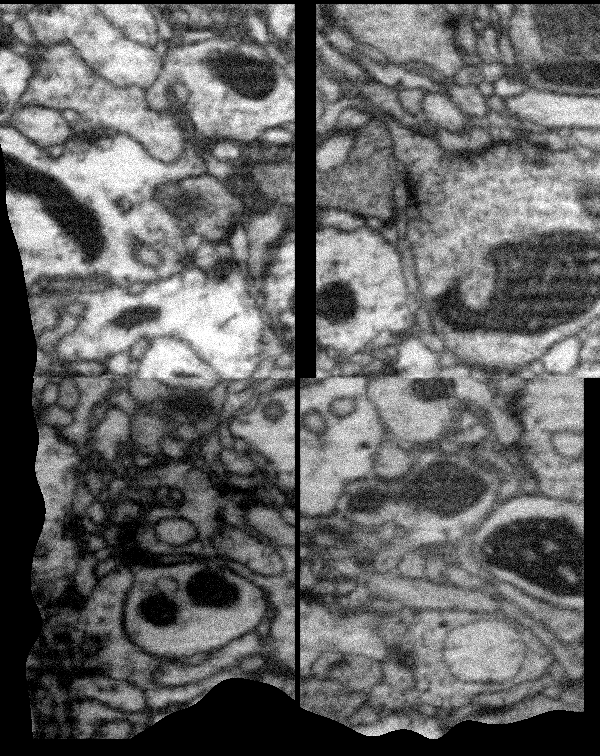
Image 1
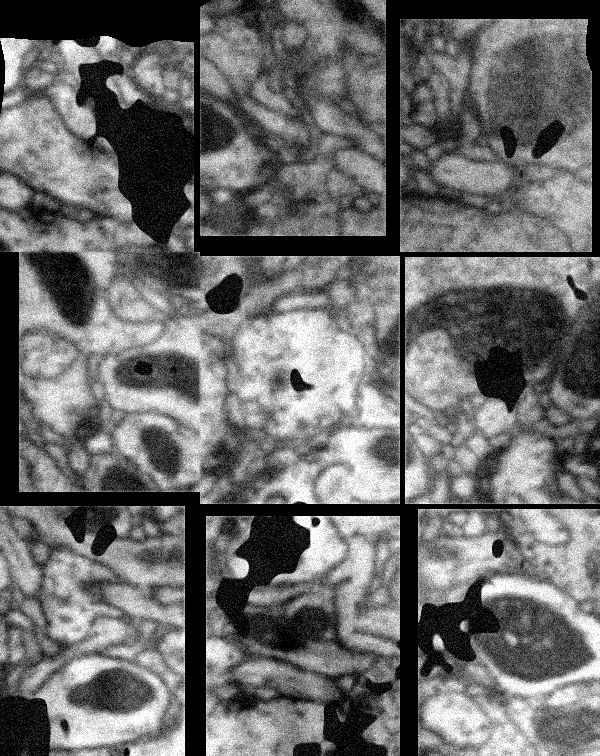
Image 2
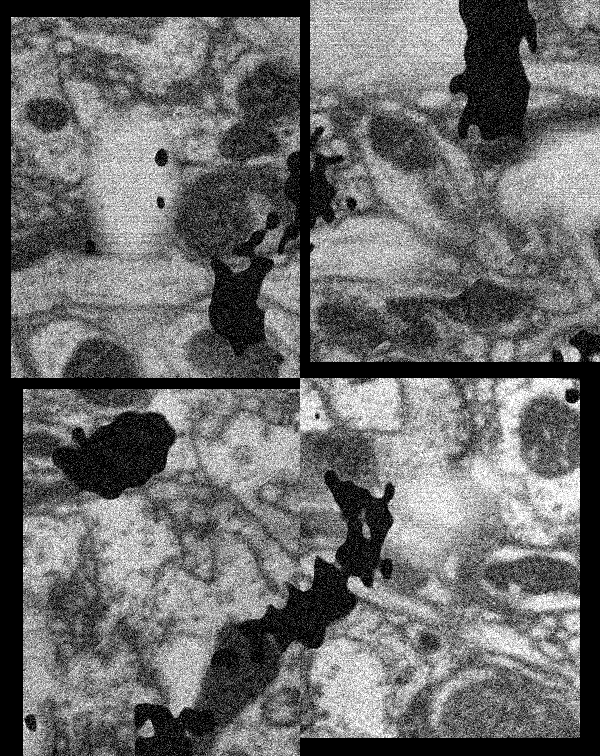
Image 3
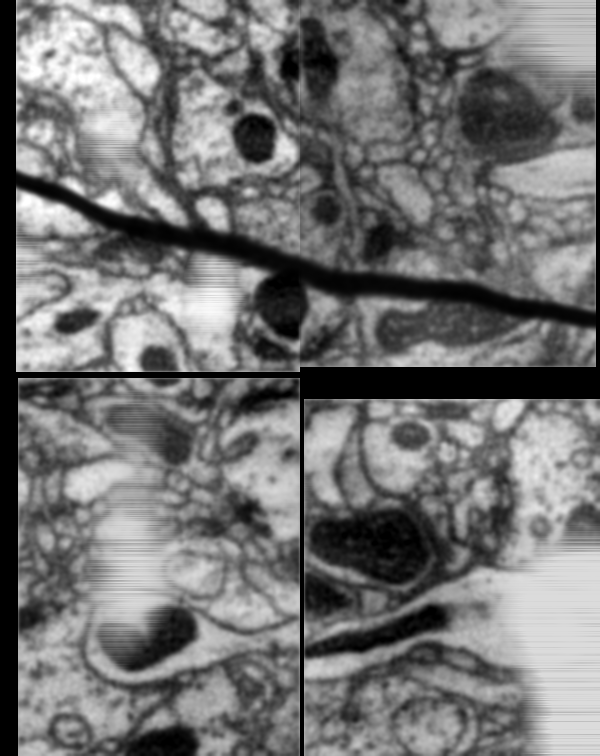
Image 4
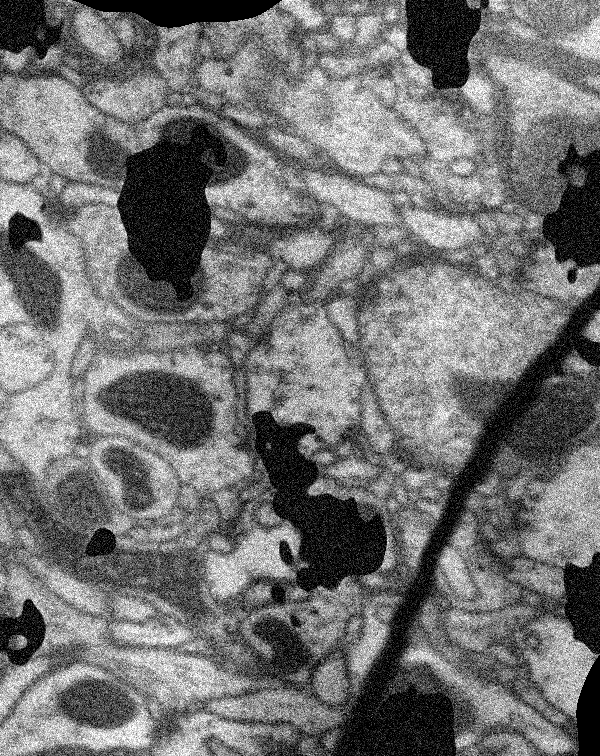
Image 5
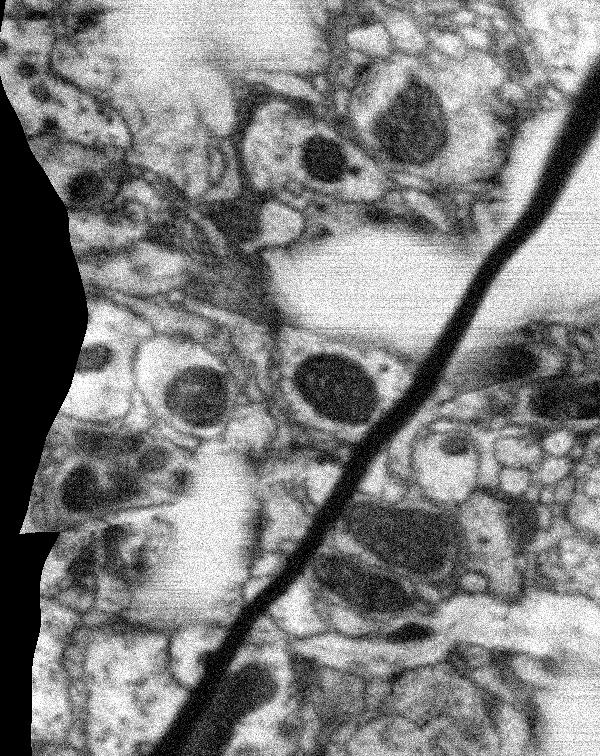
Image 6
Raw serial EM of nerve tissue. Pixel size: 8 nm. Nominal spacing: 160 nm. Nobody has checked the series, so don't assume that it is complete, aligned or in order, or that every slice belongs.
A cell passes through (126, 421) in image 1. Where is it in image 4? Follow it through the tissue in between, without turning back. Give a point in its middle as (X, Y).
(83, 484)

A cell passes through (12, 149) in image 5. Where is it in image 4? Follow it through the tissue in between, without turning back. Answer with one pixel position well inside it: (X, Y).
(25, 167)

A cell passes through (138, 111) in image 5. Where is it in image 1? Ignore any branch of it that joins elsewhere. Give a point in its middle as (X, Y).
(69, 16)

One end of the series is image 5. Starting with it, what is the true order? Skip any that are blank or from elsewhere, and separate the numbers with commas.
5, 2, 1, 4, 6, 3

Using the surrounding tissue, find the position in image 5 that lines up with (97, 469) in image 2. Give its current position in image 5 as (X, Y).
(63, 485)

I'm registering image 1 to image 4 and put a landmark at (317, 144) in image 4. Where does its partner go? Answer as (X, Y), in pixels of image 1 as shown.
(372, 92)

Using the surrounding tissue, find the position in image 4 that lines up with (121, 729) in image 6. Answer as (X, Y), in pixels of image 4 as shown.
(46, 713)

